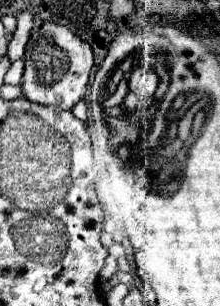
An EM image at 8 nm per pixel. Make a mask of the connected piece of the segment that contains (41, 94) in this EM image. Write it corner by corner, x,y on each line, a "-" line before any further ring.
45,21
37,33
31,35
25,49
23,95
29,101
71,109
87,93
87,81
93,67
93,51
87,41
69,31
57,21

